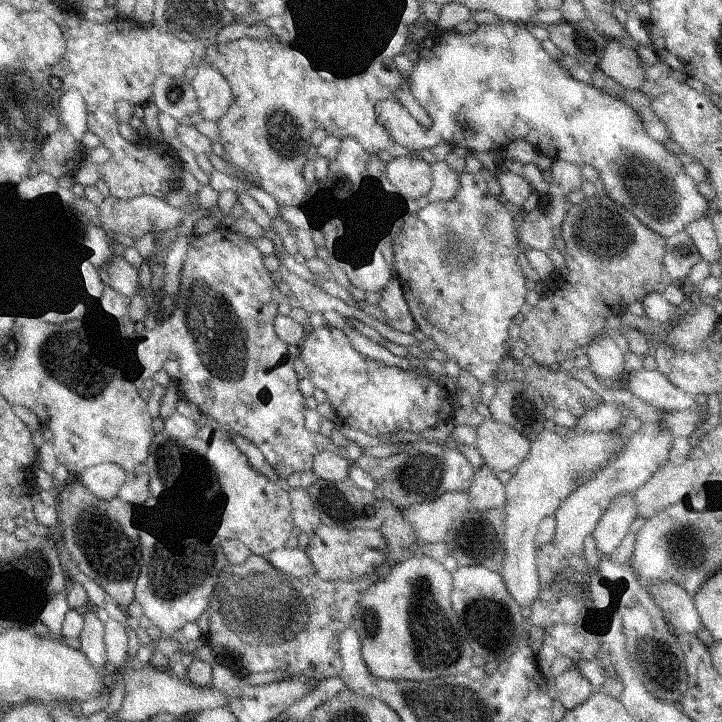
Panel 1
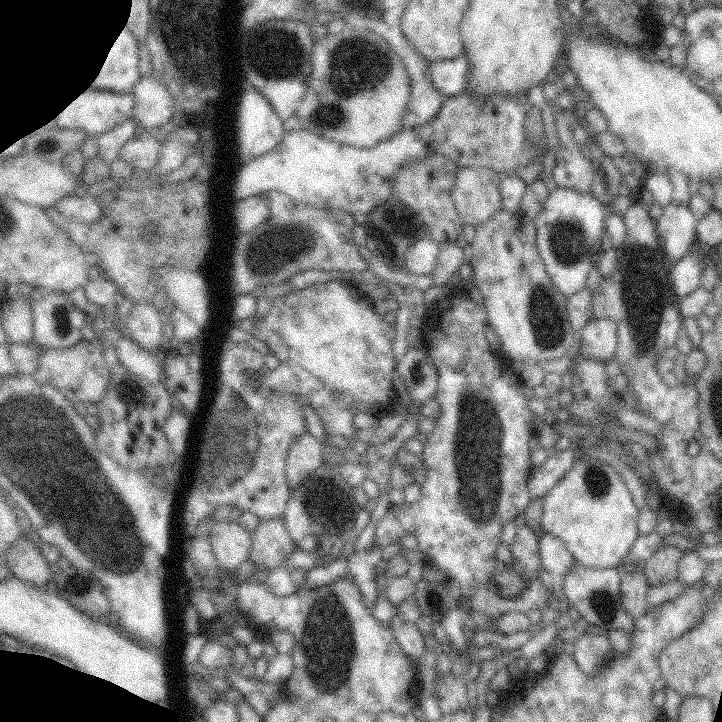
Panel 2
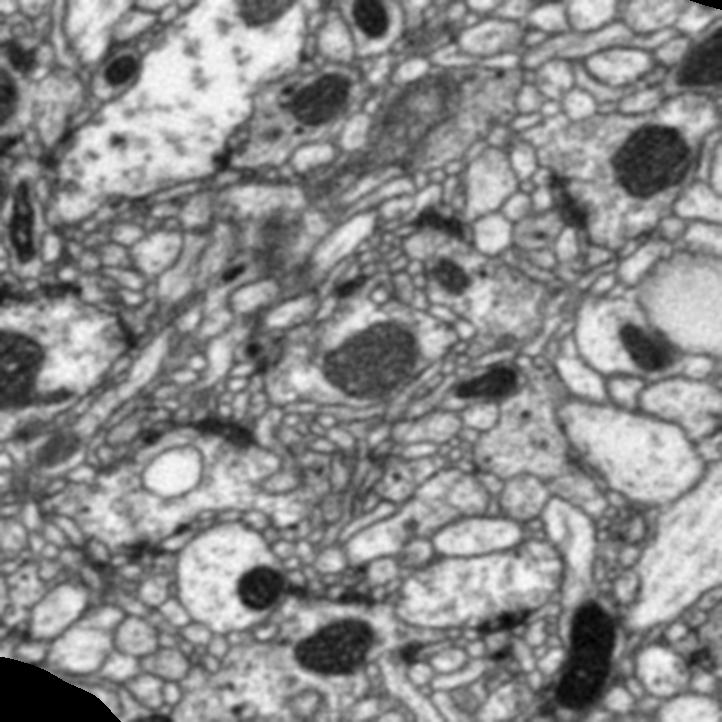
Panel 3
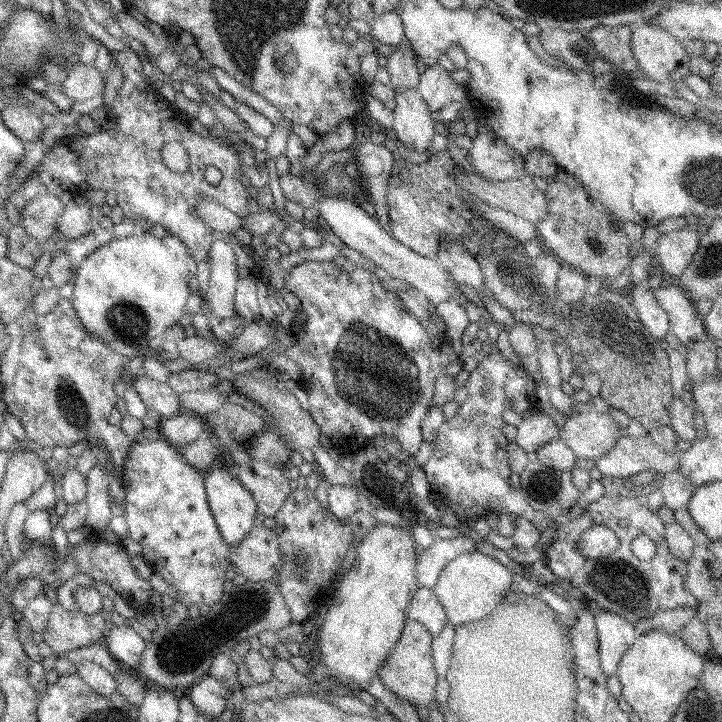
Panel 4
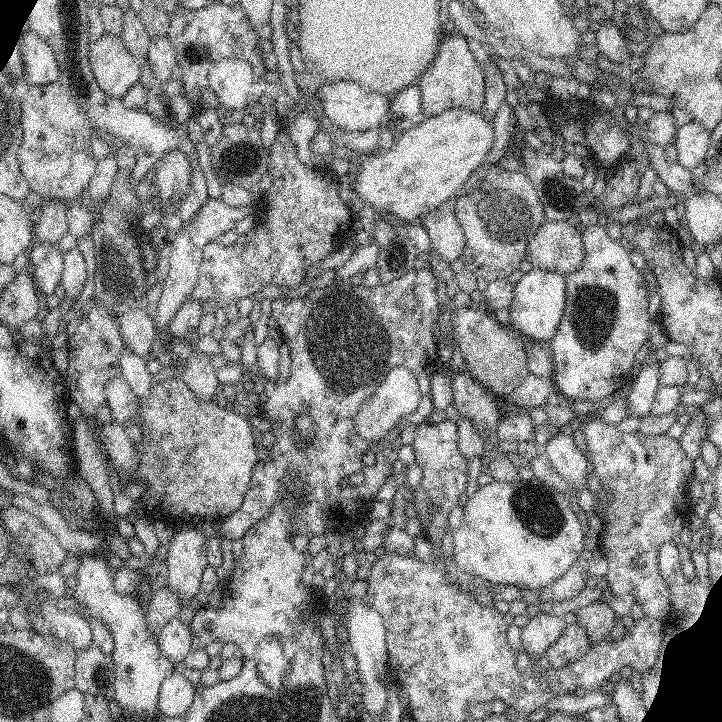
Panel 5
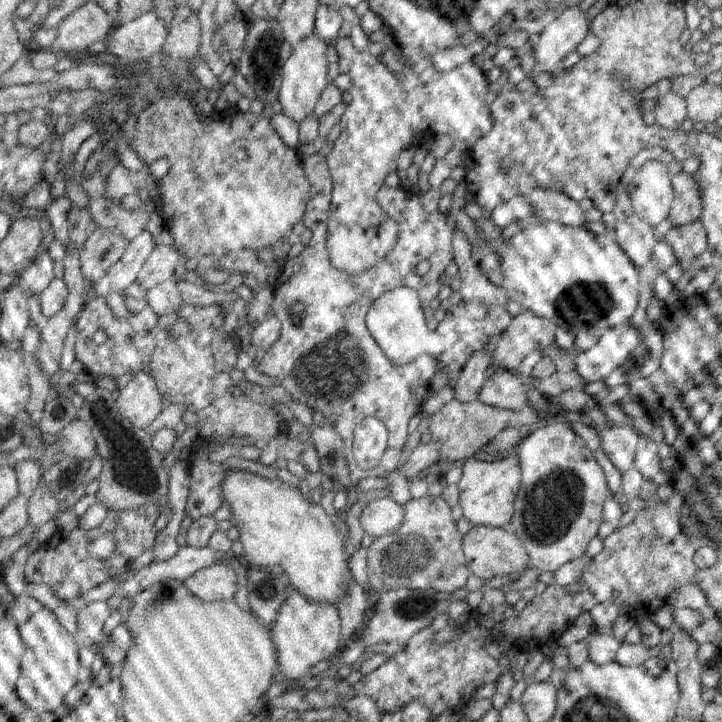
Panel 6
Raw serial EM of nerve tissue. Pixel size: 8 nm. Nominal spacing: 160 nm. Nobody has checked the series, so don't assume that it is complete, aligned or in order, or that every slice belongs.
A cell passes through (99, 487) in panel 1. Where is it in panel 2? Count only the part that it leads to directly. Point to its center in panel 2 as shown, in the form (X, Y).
(600, 339)

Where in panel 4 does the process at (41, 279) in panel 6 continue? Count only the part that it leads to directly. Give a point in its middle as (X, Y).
(683, 322)

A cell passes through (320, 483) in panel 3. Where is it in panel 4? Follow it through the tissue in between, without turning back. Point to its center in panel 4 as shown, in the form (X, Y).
(124, 157)

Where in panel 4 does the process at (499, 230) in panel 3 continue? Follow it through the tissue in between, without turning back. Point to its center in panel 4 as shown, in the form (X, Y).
(539, 430)

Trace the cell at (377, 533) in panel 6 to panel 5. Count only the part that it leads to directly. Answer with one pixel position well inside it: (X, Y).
(448, 240)

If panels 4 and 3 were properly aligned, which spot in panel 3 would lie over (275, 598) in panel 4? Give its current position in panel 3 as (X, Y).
(566, 508)

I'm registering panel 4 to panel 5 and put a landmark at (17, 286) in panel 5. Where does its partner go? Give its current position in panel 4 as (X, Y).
(699, 262)

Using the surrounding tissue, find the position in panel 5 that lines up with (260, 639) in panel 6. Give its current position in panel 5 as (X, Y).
(406, 69)

